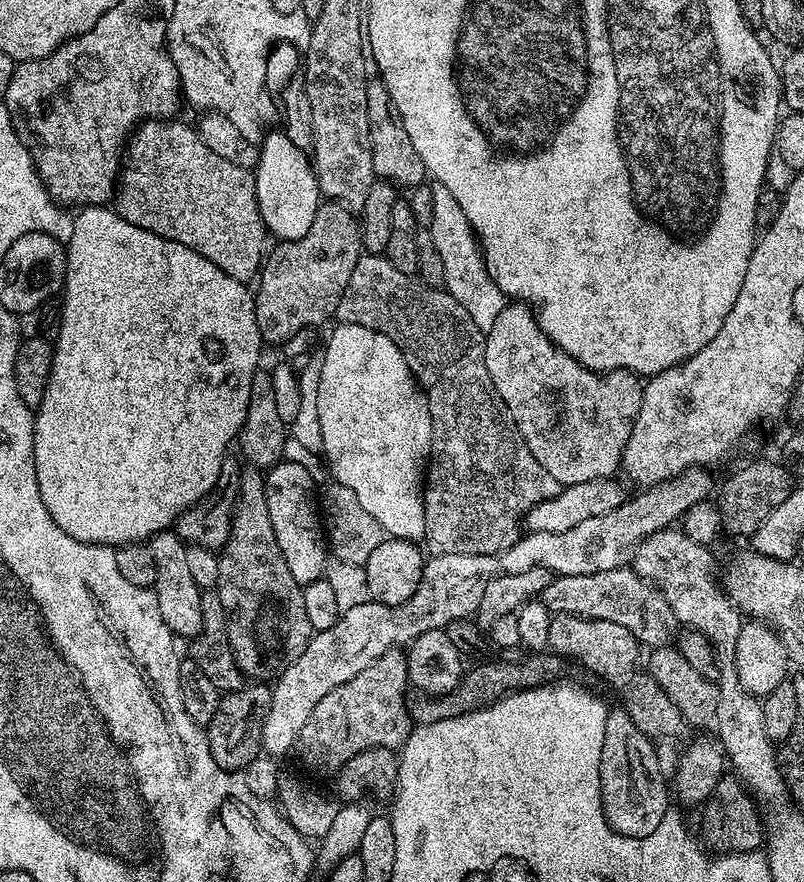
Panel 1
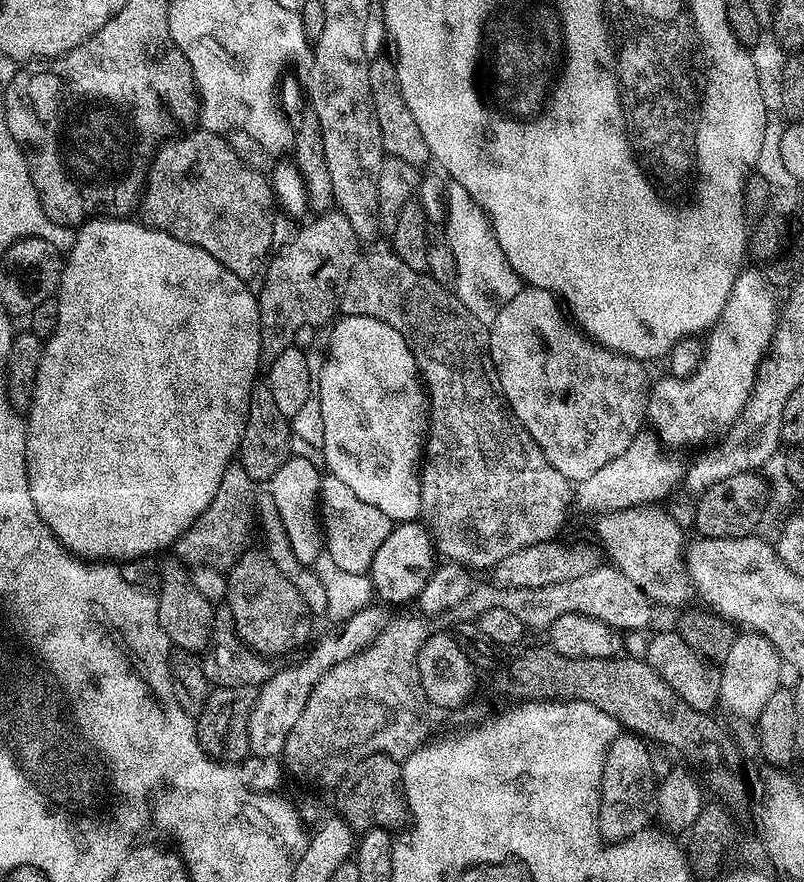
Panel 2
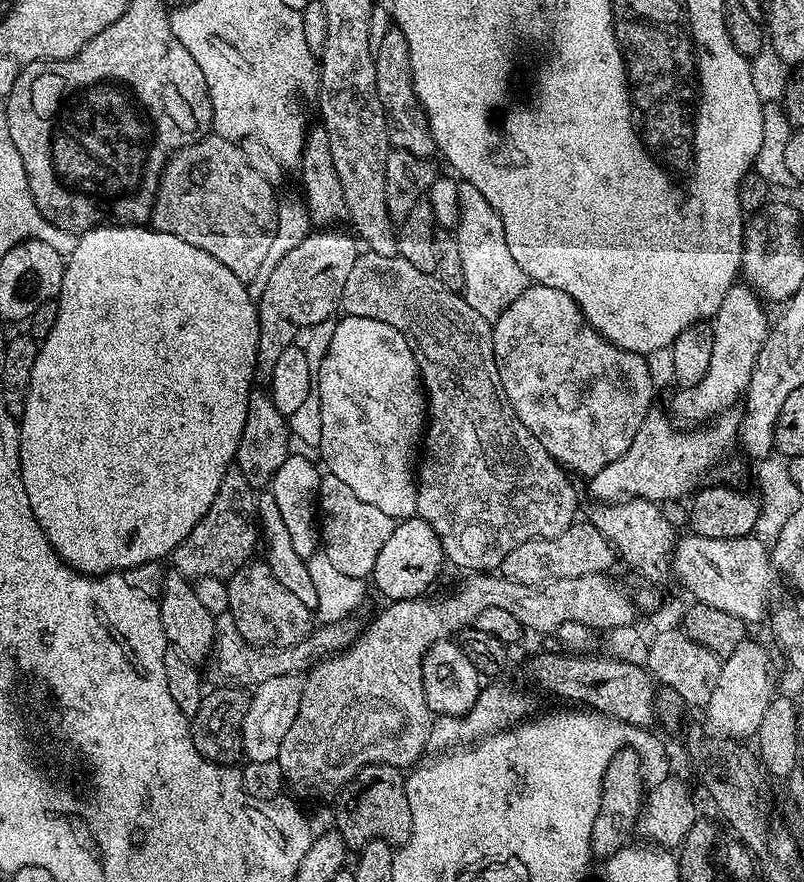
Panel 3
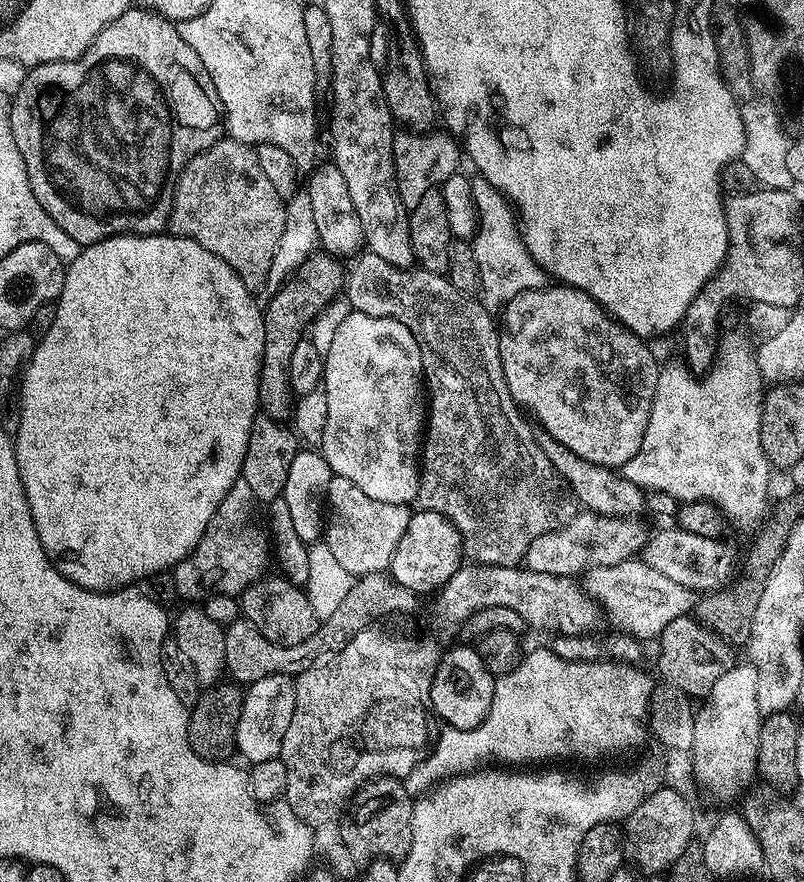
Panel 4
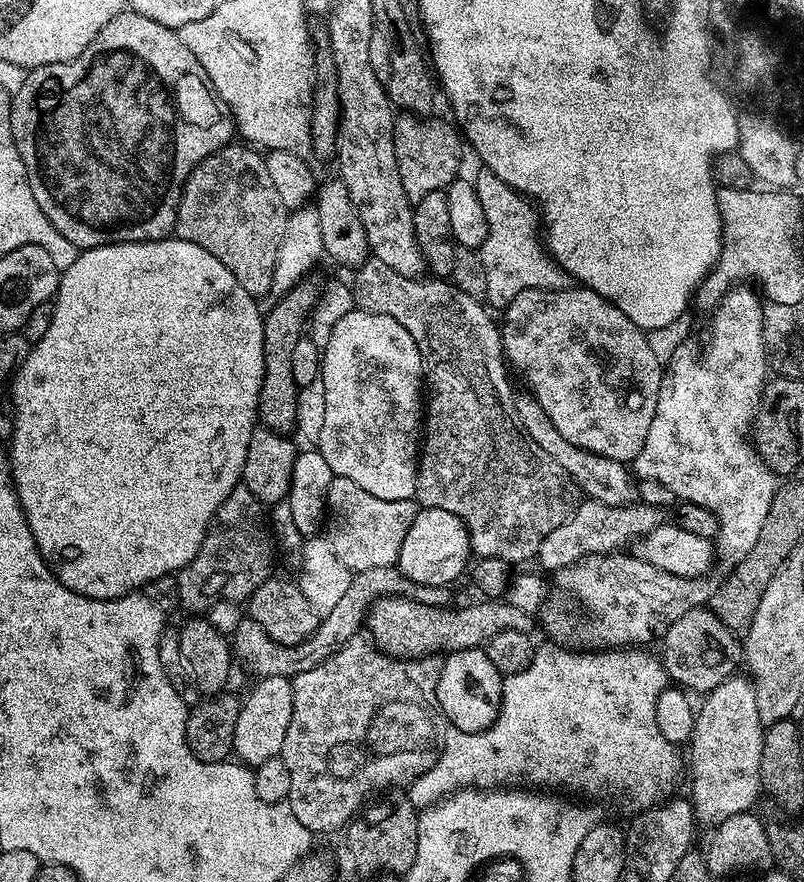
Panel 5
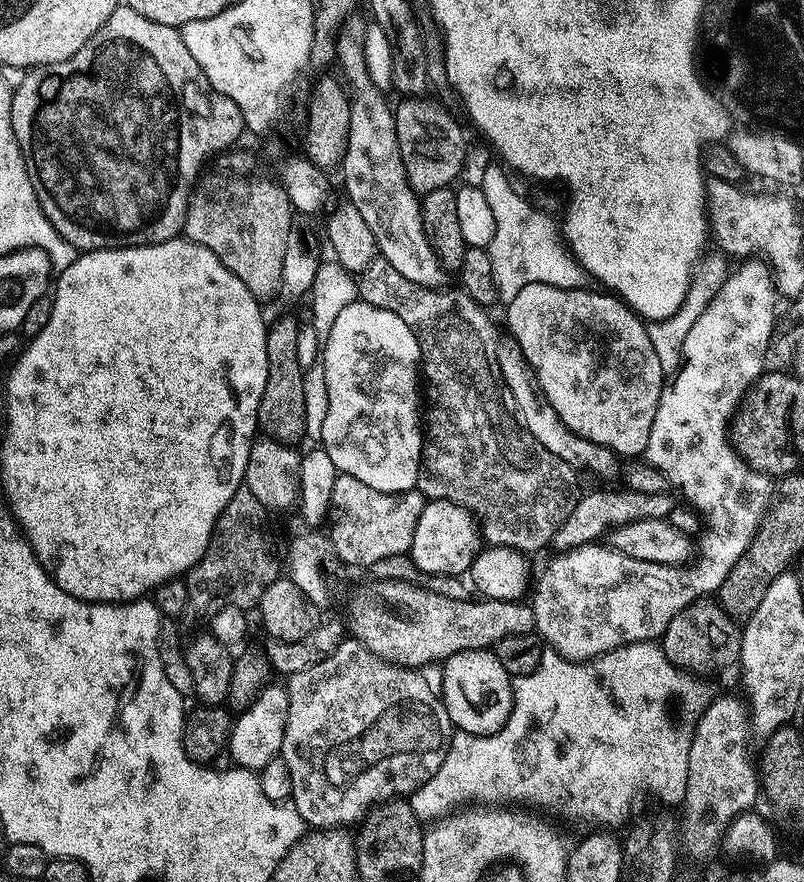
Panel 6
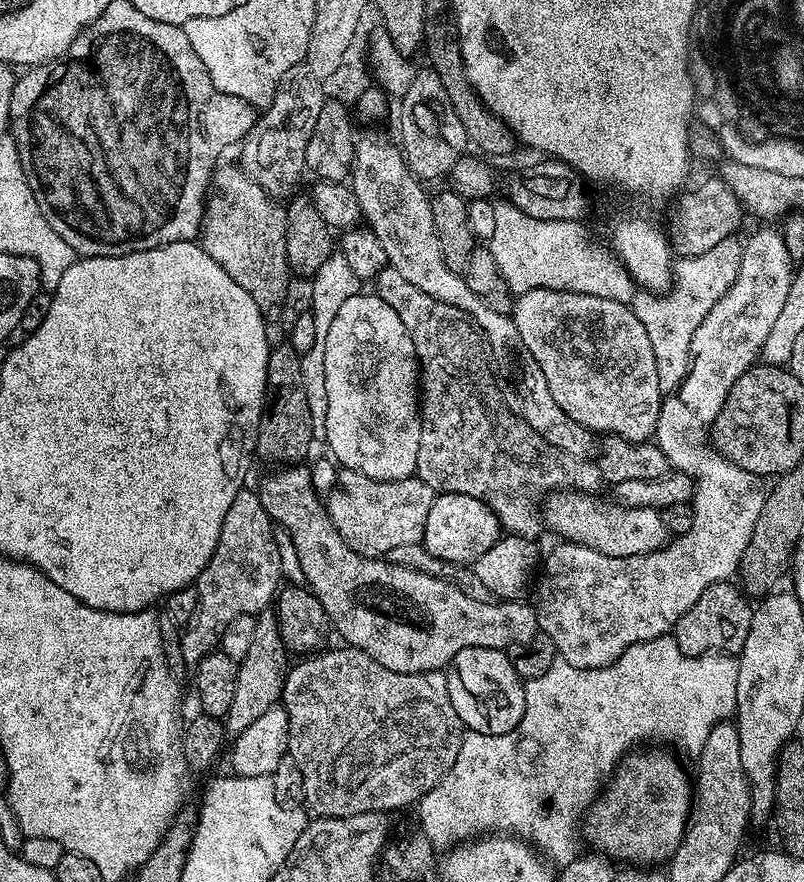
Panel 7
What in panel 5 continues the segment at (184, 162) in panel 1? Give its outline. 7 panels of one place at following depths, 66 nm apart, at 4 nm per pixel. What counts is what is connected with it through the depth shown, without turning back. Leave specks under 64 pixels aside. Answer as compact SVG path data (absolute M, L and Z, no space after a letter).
M233 142L210 154L189 174L180 195L174 232L179 239L194 242L202 246L202 250L214 254L214 258L218 258L218 262L222 262L222 266L226 266L226 270L238 278L242 290L246 290L253 298L261 298L272 291L275 266L286 234L289 213L290 209L270 182L270 174L266 174L264 156L247 143Z

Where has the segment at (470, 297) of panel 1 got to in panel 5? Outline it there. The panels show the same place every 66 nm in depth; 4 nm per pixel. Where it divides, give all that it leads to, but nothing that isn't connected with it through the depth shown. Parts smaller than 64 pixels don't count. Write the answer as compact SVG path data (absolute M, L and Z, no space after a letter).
M480 170L480 173L474 176L474 183L488 224L484 244L478 249L488 283L487 303L507 306L524 288L553 287L562 272L556 261L542 247L541 241L540 244L536 241L538 216L533 207L531 210L528 206L529 201L502 182L502 178L487 170Z

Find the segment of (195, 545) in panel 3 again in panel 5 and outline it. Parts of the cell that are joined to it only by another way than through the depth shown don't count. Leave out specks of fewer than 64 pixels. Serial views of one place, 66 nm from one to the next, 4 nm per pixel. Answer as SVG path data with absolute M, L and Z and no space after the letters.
M243 482L237 484L234 490L230 490L226 502L218 506L198 554L194 554L192 561L180 569L176 576L180 608L188 611L188 614L207 614L213 606L223 600L237 602L249 600L258 590L258 586L262 586L262 582L273 579L272 559L275 558L276 552L272 549L272 544L274 546L274 536L266 519L265 505L261 504L258 498L254 498L254 494L250 494L250 490Z

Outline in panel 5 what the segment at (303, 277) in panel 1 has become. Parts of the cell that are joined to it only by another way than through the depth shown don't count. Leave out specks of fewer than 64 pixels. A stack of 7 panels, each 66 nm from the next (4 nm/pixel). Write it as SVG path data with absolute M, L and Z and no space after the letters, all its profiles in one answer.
M301 282L293 286L287 295L281 295L272 309L267 309L264 316L264 377L260 391L260 407L258 420L263 427L282 432L291 433L292 427L297 427L300 411L298 398L300 388L297 387L293 367L294 346L305 335L306 325L313 314L313 309L321 296L321 289L316 289L309 282Z

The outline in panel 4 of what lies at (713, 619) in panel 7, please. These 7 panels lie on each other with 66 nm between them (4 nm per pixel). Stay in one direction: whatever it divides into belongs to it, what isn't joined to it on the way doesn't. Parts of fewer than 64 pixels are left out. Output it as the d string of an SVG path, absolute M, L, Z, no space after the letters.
M691 615L674 618L674 622L662 630L658 637L659 644L660 657L656 660L660 667L659 679L670 686L678 686L679 690L684 690L691 698L708 697L714 682L718 682L718 678L722 678L722 674L726 674L726 670L734 663L730 645Z

